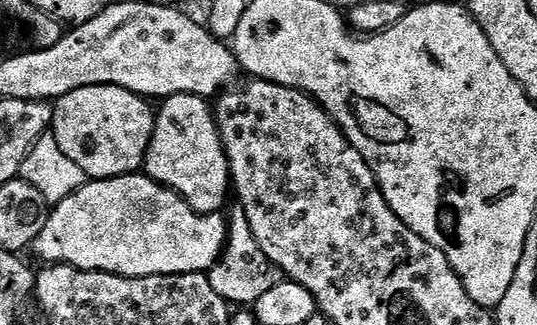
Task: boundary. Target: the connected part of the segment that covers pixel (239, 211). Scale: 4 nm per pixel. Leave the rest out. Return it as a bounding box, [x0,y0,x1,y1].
[209,205,285,305]

